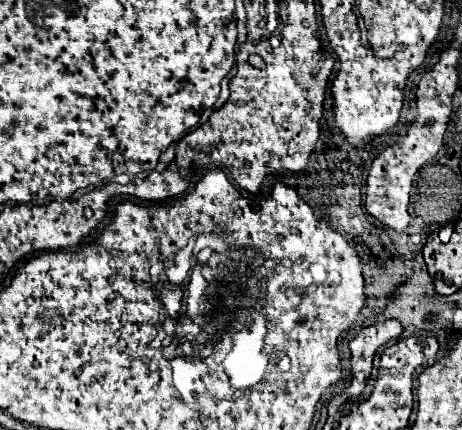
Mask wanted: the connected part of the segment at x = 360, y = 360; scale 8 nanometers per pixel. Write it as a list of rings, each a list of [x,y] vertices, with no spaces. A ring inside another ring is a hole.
[[[388,319],[384,323],[376,323],[362,329],[358,337],[350,341],[352,375],[368,377],[376,349],[384,343],[398,339],[400,333],[402,333],[402,325],[396,319]]]

